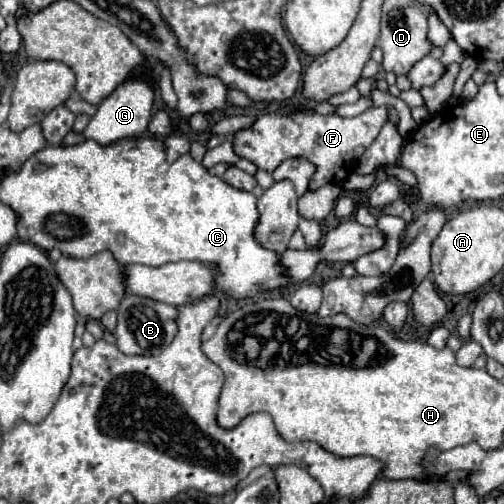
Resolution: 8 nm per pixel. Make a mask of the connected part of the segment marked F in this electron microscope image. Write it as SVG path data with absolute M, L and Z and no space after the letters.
M387 106L369 108L359 116L343 118L337 114L321 116L321 114L281 114L269 112L259 116L249 128L235 132L233 136L233 150L237 156L251 160L257 168L265 172L273 172L283 160L303 156L317 166L309 182L309 190L317 190L329 182L341 184L353 170L359 156L365 148L377 138L381 126L387 120Z

